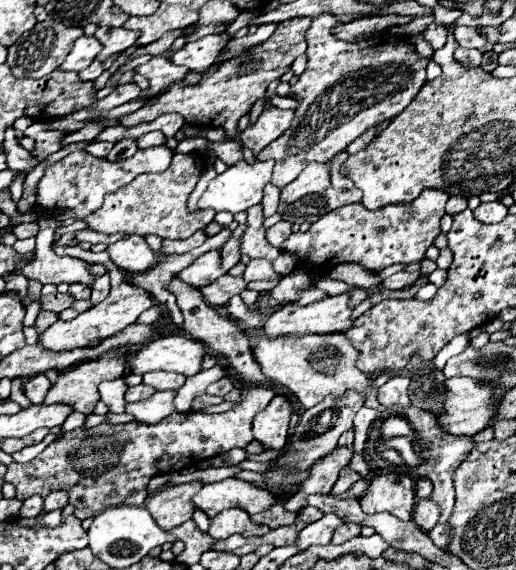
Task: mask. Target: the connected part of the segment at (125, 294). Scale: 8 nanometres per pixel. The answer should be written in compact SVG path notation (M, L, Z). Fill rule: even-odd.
M55 244L53 245L53 249L57 255L68 255L79 258L87 261L89 264L102 264L110 276L111 293L107 295L107 299L103 299L101 303L93 305L91 309L87 309L85 313L77 315L77 317L71 319L71 321L61 321L61 319L57 319L57 321L55 321L49 329L45 329L45 331L39 335L39 339L37 339L37 345L41 345L43 349L49 349L49 351L59 353L59 351L71 351L71 349L79 349L79 347L89 347L91 343L97 343L97 341L101 341L101 339L105 339L105 337L109 337L109 335L113 335L113 333L119 333L119 331L125 329L129 323L137 321L137 317L139 317L143 311L147 311L147 309L153 307L153 297L151 297L151 293L147 293L147 291L141 289L141 287L135 287L135 285L125 282L125 273L110 260L106 250L94 253L91 250L84 250L78 245L62 247L56 246Z

